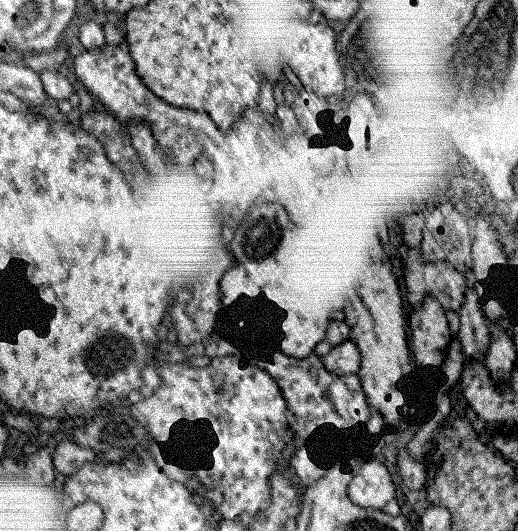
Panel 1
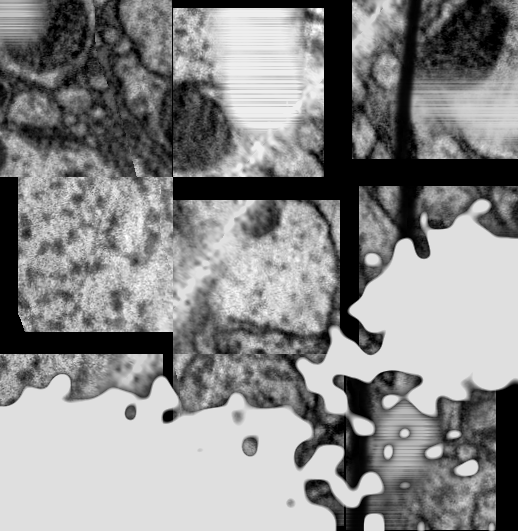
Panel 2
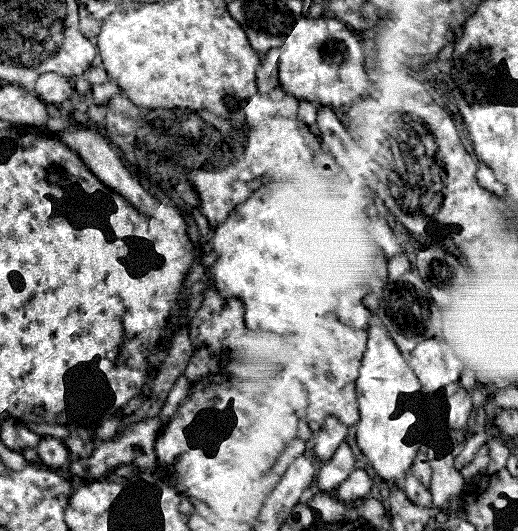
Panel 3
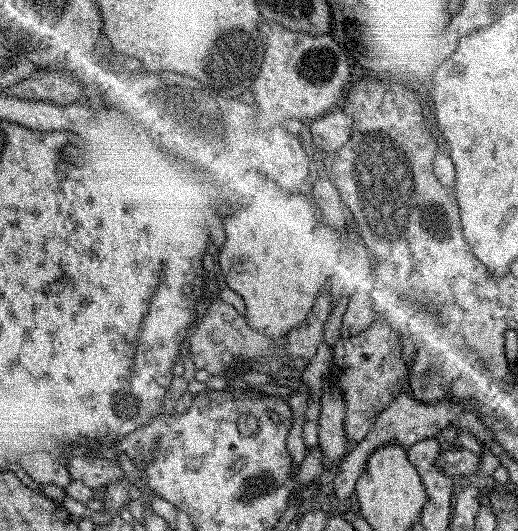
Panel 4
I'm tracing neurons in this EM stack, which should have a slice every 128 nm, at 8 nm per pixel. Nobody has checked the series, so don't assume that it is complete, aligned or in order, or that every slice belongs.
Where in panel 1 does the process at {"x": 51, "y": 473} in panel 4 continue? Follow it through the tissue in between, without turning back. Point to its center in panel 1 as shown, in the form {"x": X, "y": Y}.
{"x": 69, "y": 456}

